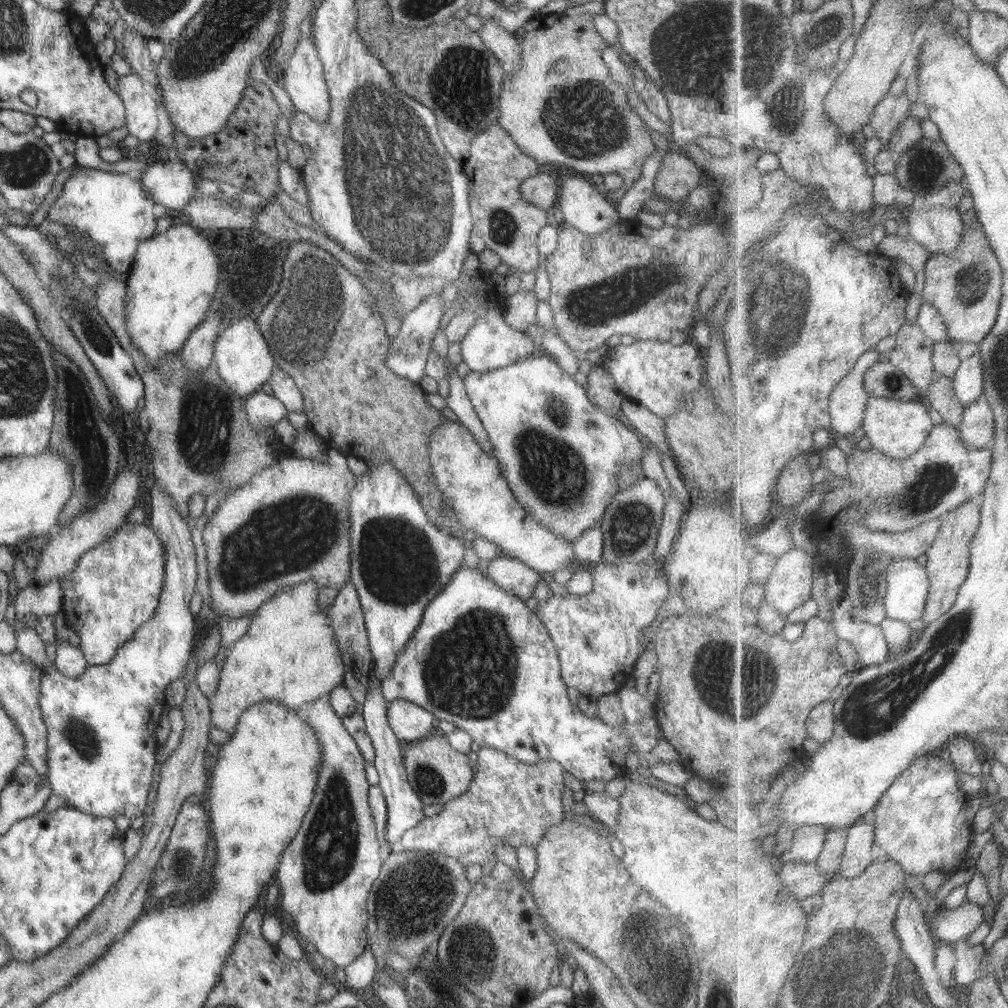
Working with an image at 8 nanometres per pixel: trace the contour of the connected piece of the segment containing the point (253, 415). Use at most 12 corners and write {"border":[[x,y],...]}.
{"border":[[263,390],[244,398],[247,422],[258,431],[289,413]]}

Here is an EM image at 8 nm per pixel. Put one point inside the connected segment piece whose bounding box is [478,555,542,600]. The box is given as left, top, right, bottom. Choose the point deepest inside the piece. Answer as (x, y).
(515, 577)

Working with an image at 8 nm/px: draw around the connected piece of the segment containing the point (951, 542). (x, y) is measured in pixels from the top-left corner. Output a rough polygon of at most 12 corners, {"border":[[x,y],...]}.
{"border":[[983,506],[944,518],[928,551],[929,626],[950,612],[969,580]]}

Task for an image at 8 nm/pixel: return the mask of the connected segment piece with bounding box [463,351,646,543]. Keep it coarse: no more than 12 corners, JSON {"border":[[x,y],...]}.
{"border":[[548,352],[463,378],[517,502],[572,543],[645,441]]}

